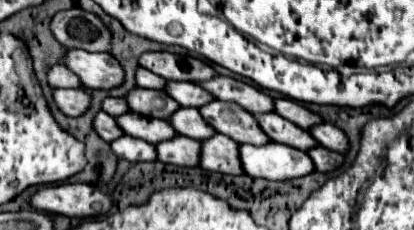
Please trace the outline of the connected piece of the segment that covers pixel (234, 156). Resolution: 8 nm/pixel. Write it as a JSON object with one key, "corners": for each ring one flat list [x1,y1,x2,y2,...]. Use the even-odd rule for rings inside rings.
{"corners":[[222,133,204,139,200,143,200,167,206,171,242,175,244,171,238,157,238,143]]}

